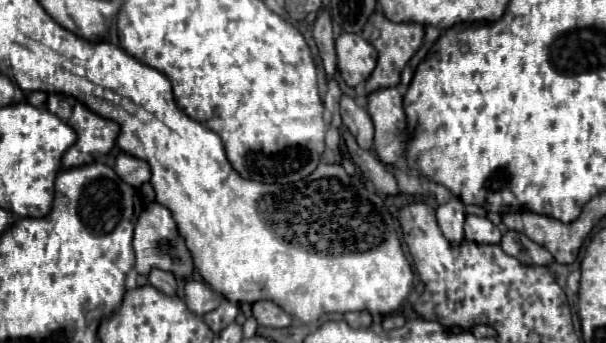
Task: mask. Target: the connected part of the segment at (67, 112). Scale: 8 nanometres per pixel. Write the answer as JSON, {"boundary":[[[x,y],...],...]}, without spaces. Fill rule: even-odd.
{"boundary":[[[49,94],[45,108],[51,114],[55,114],[57,118],[61,118],[65,124],[69,124],[75,130],[75,134],[77,134],[77,142],[63,154],[63,160],[61,160],[63,168],[75,168],[75,166],[81,166],[81,164],[95,162],[99,156],[107,154],[113,148],[115,138],[119,134],[119,124],[117,122],[107,120],[103,116],[97,116],[83,102],[73,100],[71,96],[63,96],[63,94]]]}

